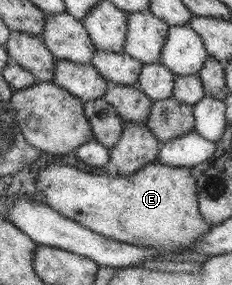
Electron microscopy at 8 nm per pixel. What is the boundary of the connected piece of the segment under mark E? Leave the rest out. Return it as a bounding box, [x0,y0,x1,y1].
[35,161,211,253]

